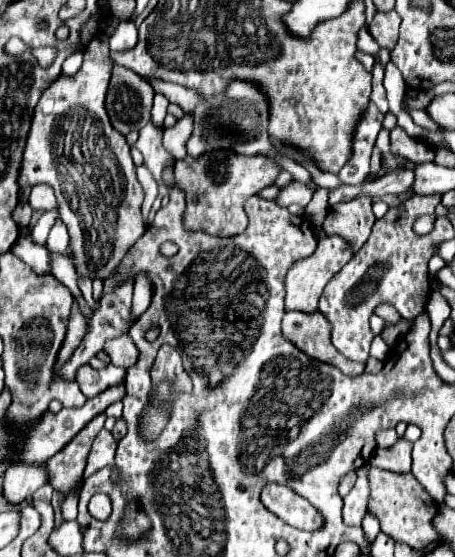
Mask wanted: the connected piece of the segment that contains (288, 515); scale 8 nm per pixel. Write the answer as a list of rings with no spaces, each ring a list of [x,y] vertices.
[[[268,484],[262,490],[262,504],[274,514],[278,514],[286,524],[296,526],[300,530],[314,530],[322,526],[322,516],[314,506],[310,506],[302,496],[298,496],[292,488]]]

